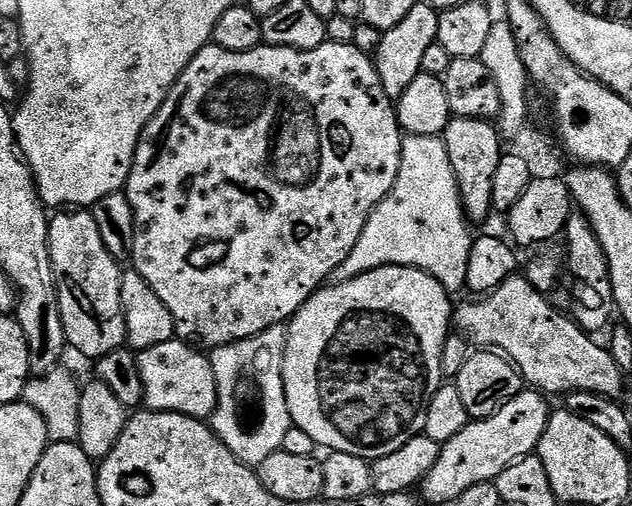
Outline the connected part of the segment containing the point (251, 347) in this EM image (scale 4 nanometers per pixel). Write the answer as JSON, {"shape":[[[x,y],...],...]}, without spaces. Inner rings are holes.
{"shape":[[[275,325],[265,333],[249,337],[247,341],[238,341],[235,345],[223,345],[211,350],[210,360],[216,376],[216,386],[220,388],[220,397],[216,401],[216,411],[210,418],[210,428],[243,465],[259,467],[262,459],[270,459],[270,455],[281,452],[286,443],[286,431],[294,427],[284,390],[285,340],[285,326]],[[247,365],[252,368],[252,377],[260,388],[261,417],[260,426],[253,433],[240,433],[240,409],[236,406],[236,397],[232,392],[239,387]]]}

